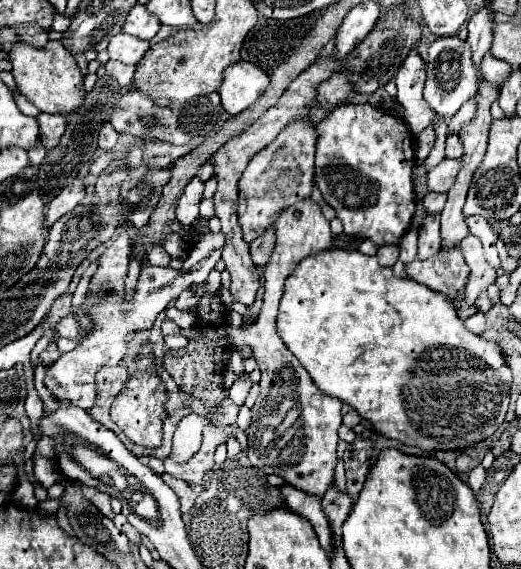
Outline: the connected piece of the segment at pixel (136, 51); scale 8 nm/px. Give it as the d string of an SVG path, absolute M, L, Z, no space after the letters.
M117 34L111 38L107 52L109 52L111 60L119 60L123 64L137 64L149 48L151 48L151 44L147 40L133 38L129 34Z

